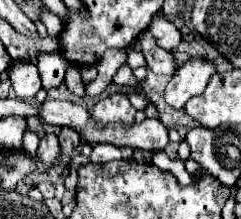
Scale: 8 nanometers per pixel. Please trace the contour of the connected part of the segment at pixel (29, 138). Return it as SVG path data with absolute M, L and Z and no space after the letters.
M26 130L24 132L24 148L26 148L26 152L30 152L29 156L33 159L37 159L36 157L36 148L38 148L38 136L34 134L34 132L30 132L30 130Z

